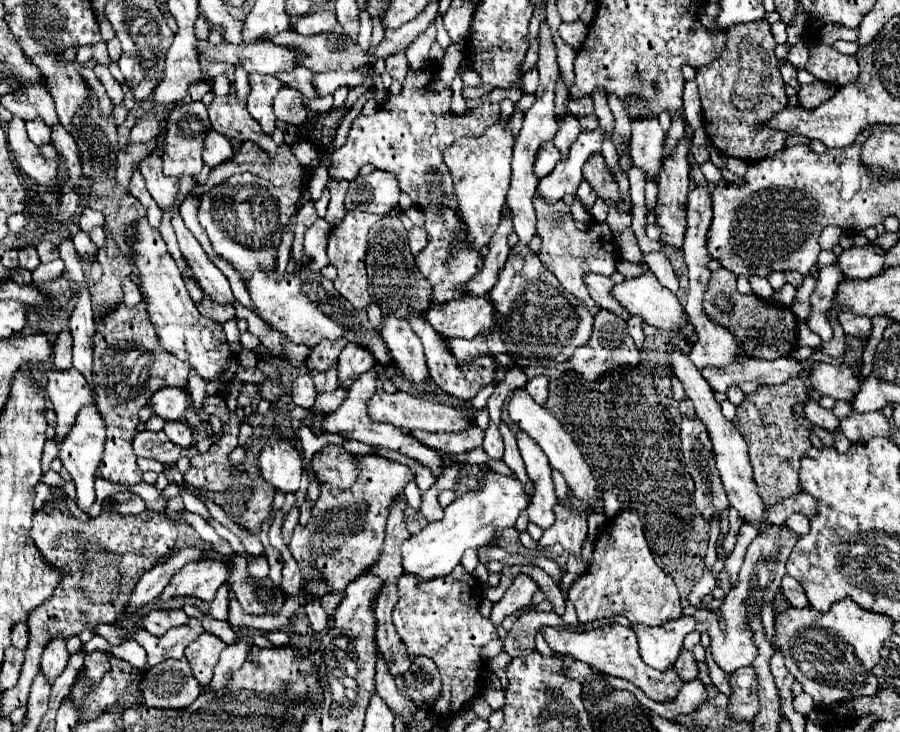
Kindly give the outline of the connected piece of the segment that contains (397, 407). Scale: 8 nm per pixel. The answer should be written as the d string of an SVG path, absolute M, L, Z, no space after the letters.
M374 392L374 396L368 400L368 412L374 422L386 422L394 424L398 428L406 430L426 430L426 432L460 432L462 428L468 428L472 420L468 420L462 412L462 408L452 408L436 402L422 400L422 396L414 396L408 392Z

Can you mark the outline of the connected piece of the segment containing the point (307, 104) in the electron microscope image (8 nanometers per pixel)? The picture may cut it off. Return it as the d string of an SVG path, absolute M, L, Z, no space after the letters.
M327 95L318 99L302 99L302 104L308 111L319 111L321 113L327 112L333 106L333 95Z

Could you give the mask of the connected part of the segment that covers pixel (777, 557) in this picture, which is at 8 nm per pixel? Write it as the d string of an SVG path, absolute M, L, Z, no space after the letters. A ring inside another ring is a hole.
M774 526L770 534L758 534L746 550L744 564L738 572L738 582L726 594L720 608L698 608L698 632L706 632L712 642L712 658L714 662L728 674L742 666L750 666L758 650L754 648L754 636L750 636L750 628L746 628L746 620L754 612L760 612L764 606L774 602L774 594L780 588L780 580L786 576L786 560L790 556L792 546L796 544L798 534L794 534L786 526ZM724 624L724 628L720 626Z

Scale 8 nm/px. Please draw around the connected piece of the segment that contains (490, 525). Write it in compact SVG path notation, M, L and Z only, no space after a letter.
M490 470L482 488L472 488L456 498L450 506L444 508L444 518L440 522L430 522L418 534L412 534L402 544L402 566L406 572L418 576L418 580L430 580L446 576L452 568L458 566L464 550L480 548L484 544L496 544L498 532L502 528L514 528L522 510L530 506L532 496L526 494L524 484L514 474L500 474Z

